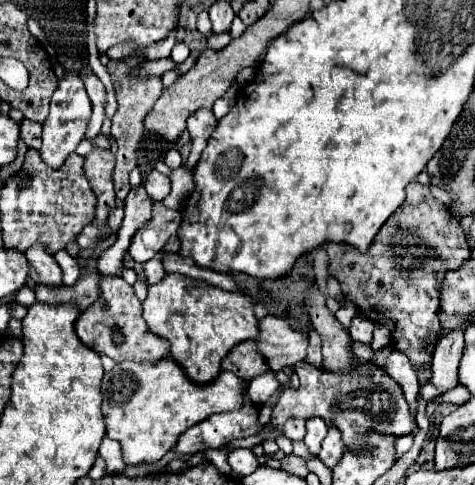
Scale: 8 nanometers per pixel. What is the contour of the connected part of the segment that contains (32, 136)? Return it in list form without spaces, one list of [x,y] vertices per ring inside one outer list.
[[[24,119],[22,125],[20,125],[20,135],[22,135],[22,139],[26,141],[28,147],[32,147],[32,149],[40,149],[42,123],[36,123],[36,121],[30,121],[30,119]]]

